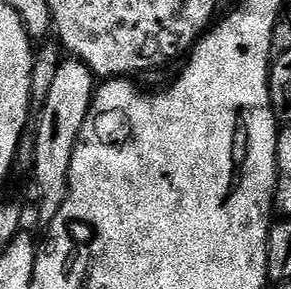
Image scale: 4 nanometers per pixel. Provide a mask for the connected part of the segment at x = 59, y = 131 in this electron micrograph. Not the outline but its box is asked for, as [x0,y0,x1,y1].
[32,57,96,225]

